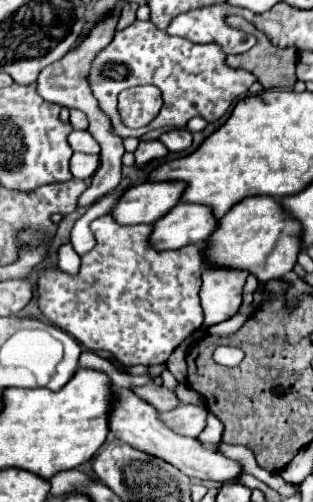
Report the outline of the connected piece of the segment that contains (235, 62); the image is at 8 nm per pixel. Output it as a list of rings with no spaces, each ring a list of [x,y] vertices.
[[[255,32],[257,44],[247,50],[245,54],[227,56],[227,66],[231,68],[243,68],[261,82],[263,88],[293,88],[295,84],[295,64],[297,64],[297,50],[285,48],[279,50],[271,46],[269,38]]]

